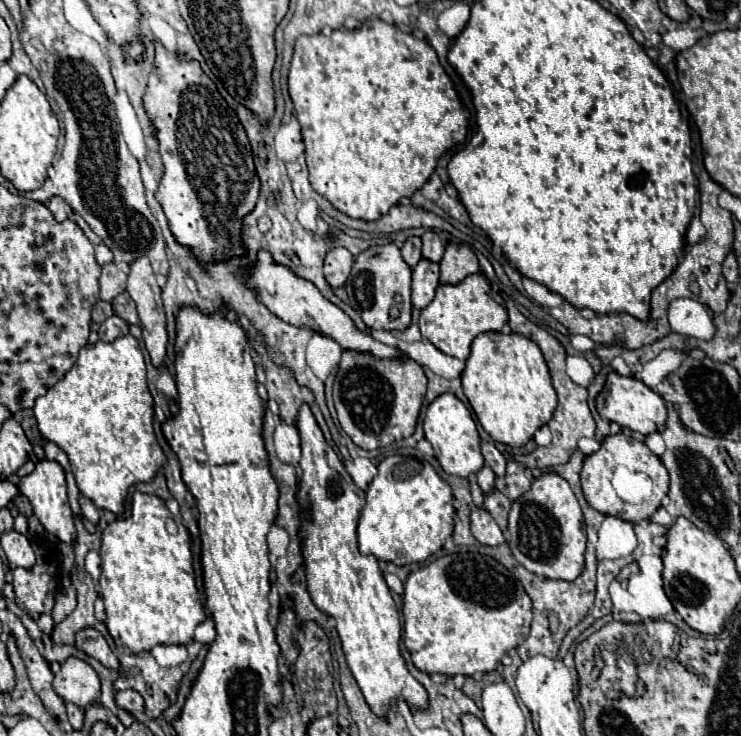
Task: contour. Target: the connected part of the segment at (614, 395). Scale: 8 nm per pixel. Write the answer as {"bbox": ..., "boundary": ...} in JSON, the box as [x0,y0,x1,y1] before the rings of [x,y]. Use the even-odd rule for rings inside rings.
{"bbox":[595,370,667,436],"boundary":[[[611,370],[607,374],[603,390],[599,392],[599,396],[595,400],[595,406],[597,406],[597,412],[601,414],[603,420],[617,422],[619,426],[629,428],[629,430],[633,430],[633,432],[637,432],[641,436],[663,428],[663,424],[667,420],[667,408],[663,404],[663,398],[655,390],[647,388],[639,378],[621,376],[615,370]]]}

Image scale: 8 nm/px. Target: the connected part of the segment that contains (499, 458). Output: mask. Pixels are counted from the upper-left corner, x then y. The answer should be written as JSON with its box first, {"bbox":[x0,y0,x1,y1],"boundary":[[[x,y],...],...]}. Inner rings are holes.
{"bbox":[481,442,505,476],"boundary":[[[481,442],[481,450],[483,450],[485,464],[487,464],[497,476],[503,476],[503,474],[505,474],[505,456],[495,448],[495,444],[493,444],[493,442]]]}

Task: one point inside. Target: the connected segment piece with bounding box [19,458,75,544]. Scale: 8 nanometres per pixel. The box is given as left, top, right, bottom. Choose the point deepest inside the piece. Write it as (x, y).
(46, 489)

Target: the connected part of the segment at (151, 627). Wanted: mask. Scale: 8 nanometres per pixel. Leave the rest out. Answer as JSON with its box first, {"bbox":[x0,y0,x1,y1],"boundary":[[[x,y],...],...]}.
{"bbox":[99,492,205,652],"boundary":[[[135,492],[133,500],[131,500],[131,516],[123,518],[123,520],[115,520],[111,524],[107,524],[107,528],[103,530],[101,536],[101,580],[99,580],[99,588],[101,588],[101,596],[105,602],[105,626],[111,634],[111,638],[115,640],[115,644],[119,648],[127,648],[129,652],[143,652],[143,650],[151,650],[157,644],[187,644],[189,640],[193,640],[193,630],[197,624],[201,624],[205,620],[205,610],[201,606],[201,602],[197,600],[197,586],[195,586],[195,572],[193,572],[193,558],[191,558],[190,533],[183,524],[178,526],[171,518],[171,512],[165,508],[165,502],[159,496],[153,494],[143,494],[143,492]]]}

